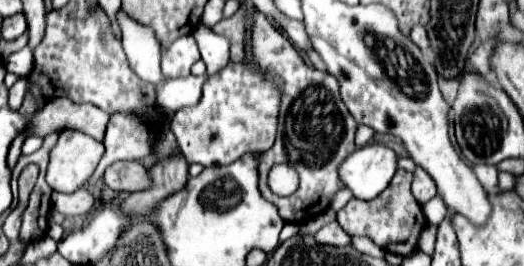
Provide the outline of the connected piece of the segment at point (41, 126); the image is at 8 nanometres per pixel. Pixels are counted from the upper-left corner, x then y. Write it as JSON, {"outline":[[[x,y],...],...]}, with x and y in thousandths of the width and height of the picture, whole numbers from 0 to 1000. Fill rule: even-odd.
{"outline":[[[113,365],[97,372],[82,402],[82,417],[71,425],[71,455],[63,447],[63,462],[55,462],[55,508],[86,515],[94,500],[139,485],[193,530],[200,508],[204,455],[208,425],[193,417],[189,402],[174,387],[139,387],[128,365]]]}

